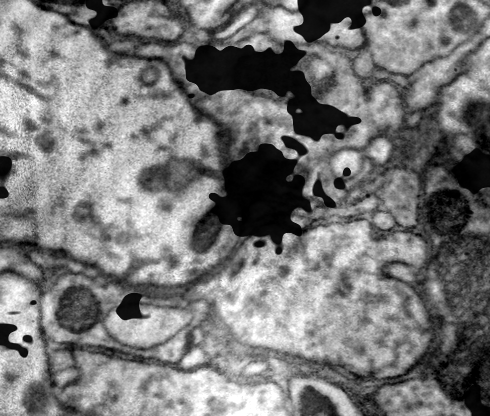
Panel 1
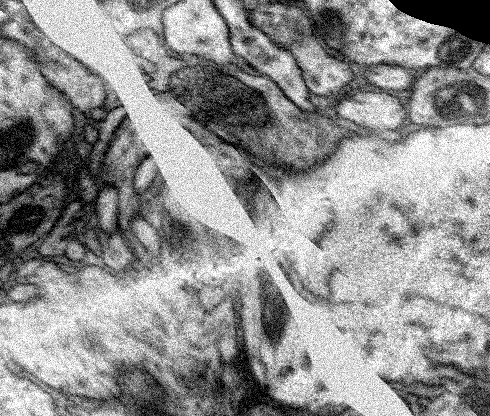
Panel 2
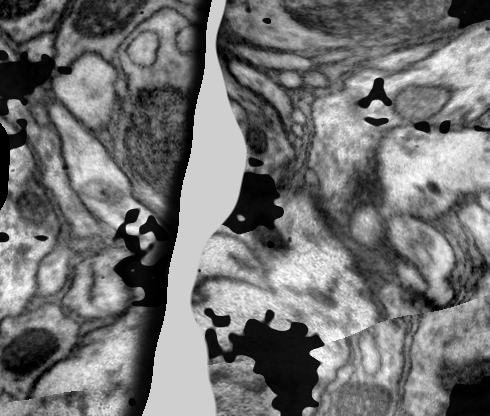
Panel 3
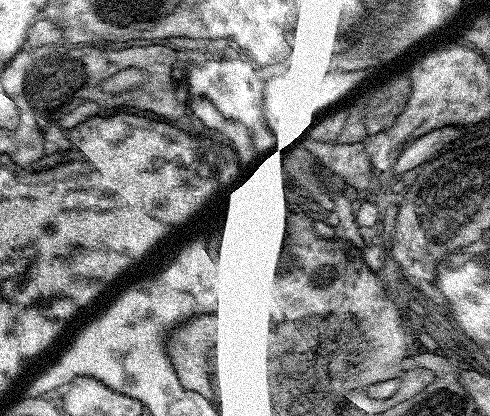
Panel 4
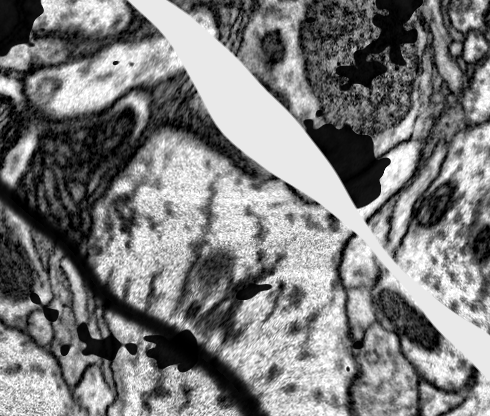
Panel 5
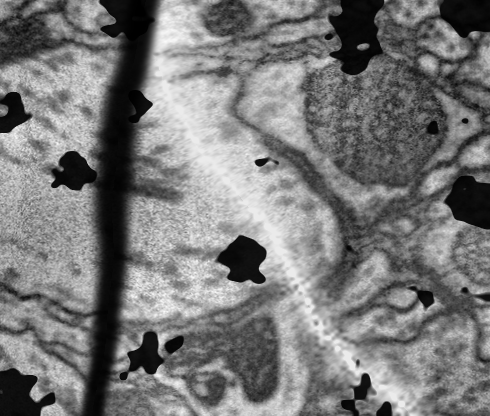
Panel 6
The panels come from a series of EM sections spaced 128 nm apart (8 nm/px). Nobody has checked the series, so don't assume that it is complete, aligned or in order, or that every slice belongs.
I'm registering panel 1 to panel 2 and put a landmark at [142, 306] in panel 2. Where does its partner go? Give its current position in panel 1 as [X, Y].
[334, 255]

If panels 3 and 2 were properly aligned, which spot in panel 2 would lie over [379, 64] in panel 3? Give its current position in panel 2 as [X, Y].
[23, 279]

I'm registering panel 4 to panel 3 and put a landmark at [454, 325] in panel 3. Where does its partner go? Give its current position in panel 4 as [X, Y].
[190, 9]

